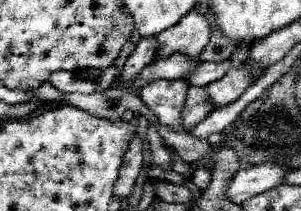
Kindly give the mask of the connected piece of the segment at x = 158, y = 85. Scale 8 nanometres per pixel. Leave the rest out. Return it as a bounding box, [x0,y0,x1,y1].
[141,79,191,131]

